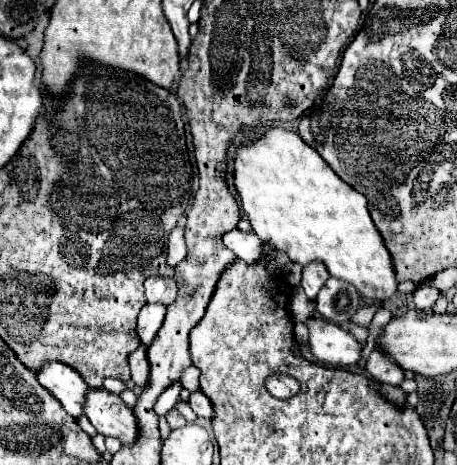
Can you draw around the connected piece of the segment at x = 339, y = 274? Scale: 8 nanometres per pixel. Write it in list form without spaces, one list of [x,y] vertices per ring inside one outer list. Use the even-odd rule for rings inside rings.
[[[271,127],[263,133],[263,137],[239,145],[233,161],[233,183],[253,231],[261,241],[269,241],[277,251],[285,251],[291,261],[299,265],[307,265],[309,261],[323,261],[333,277],[349,281],[363,297],[373,303],[385,301],[397,291],[393,261],[385,249],[385,243],[381,241],[381,235],[377,233],[377,227],[371,221],[365,195],[345,185],[345,181],[341,181],[333,169],[329,169],[323,157],[297,133]]]

